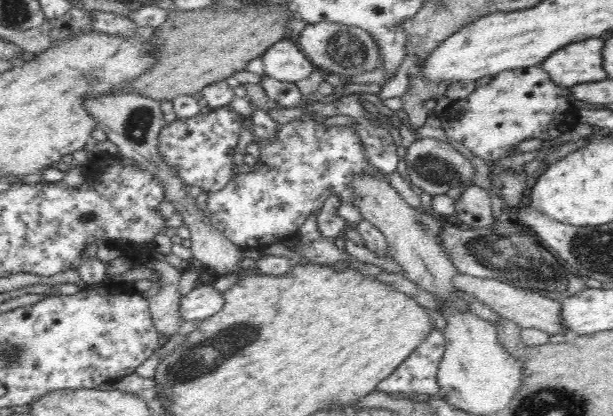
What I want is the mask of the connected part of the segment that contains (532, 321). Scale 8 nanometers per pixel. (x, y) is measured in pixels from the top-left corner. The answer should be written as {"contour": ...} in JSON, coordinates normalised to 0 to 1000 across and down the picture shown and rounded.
{"contour":[[[755,656],[744,659],[736,678],[744,695],[777,714],[786,728],[798,733],[803,748],[812,752],[814,760],[842,774],[850,791],[873,788],[894,800],[897,808],[922,805],[931,810],[930,803],[925,803],[925,786],[920,784],[917,760],[914,760],[917,757],[917,726],[914,721],[897,719],[896,709],[886,712],[876,700],[856,697],[829,678],[773,666]]]}

